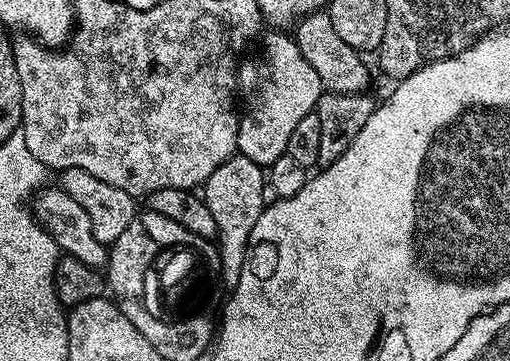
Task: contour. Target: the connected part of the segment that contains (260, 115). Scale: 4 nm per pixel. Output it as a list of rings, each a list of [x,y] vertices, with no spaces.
[[[285,31],[269,32],[273,33],[266,32],[260,38],[261,50],[258,51],[257,57],[251,58],[250,61],[242,60],[237,71],[239,93],[240,96],[245,96],[245,109],[243,105],[237,123],[237,153],[262,167],[273,165],[275,159],[285,156],[287,139],[291,139],[291,130],[303,120],[303,115],[316,110],[323,92],[319,75],[315,75],[315,67],[307,63],[303,51],[299,51],[296,40],[290,34],[288,37],[285,34],[288,32]]]

